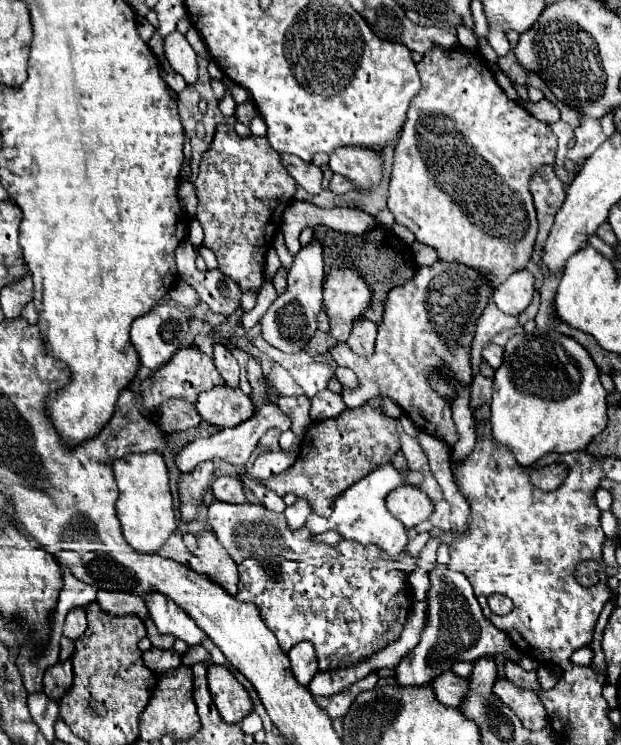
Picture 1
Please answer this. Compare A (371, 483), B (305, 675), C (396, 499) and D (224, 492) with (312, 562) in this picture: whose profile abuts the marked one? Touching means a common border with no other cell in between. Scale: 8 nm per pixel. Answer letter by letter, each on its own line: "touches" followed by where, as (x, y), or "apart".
A: touches (370, 545)
B: touches (314, 650)
C: apart
D: touches (229, 502)

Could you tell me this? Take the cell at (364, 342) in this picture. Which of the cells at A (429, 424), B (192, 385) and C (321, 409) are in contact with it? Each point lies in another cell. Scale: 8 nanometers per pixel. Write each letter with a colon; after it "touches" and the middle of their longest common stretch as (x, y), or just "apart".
A: touches (373, 348)
B: apart
C: apart

